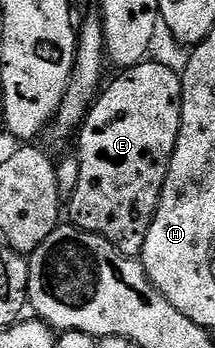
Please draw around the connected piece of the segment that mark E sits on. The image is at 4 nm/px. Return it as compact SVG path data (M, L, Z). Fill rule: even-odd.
M148 58L143 63L124 68L111 85L96 95L87 109L83 123L78 129L80 162L77 188L66 205L65 212L71 215L70 223L83 232L92 232L105 238L122 256L138 257L145 246L145 234L155 217L159 199L169 174L169 162L177 146L177 134L181 126L181 102L183 82L178 71L167 64Z

